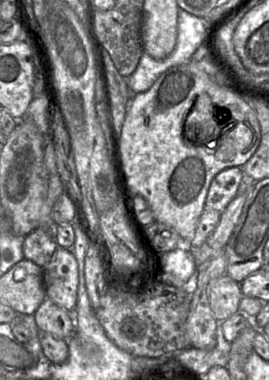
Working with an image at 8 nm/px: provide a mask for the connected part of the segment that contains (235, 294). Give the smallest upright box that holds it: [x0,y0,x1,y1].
[209,274,243,323]

